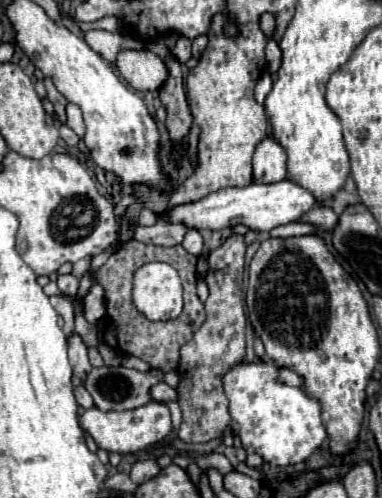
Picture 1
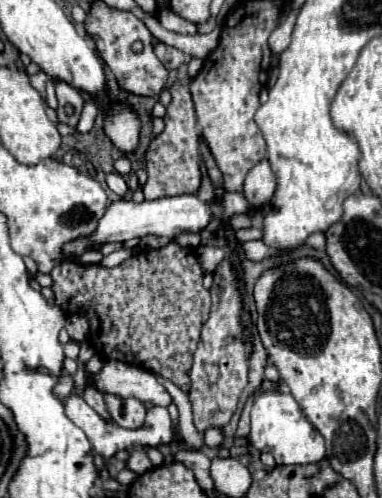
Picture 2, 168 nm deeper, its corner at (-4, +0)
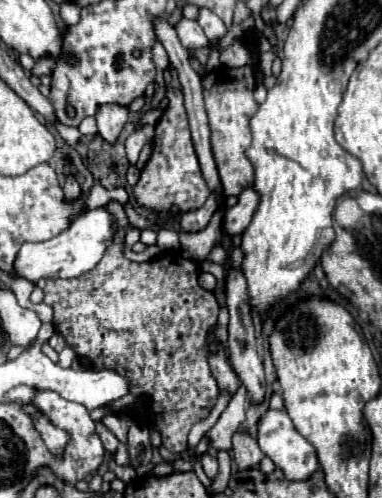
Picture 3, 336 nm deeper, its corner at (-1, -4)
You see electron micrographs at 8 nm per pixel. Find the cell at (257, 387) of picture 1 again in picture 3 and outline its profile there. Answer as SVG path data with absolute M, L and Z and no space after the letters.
M269 408L259 418L259 422L257 422L257 444L263 450L263 454L267 454L275 462L277 468L283 468L287 480L303 480L303 476L311 476L311 472L315 472L319 468L317 452L315 452L313 444L297 432L297 428L293 426L293 422L285 410Z

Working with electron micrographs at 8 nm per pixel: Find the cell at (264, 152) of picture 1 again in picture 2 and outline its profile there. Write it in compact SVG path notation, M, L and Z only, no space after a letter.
M268 160L258 162L244 180L244 196L250 200L250 204L266 204L266 200L272 200L272 194L276 190L276 178L270 170Z

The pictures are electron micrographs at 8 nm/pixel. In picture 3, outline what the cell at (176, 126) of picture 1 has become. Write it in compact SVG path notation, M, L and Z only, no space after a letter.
M167 88L167 100L169 104L161 120L155 126L153 154L147 166L141 170L141 178L133 186L133 194L137 202L147 210L159 212L159 208L179 208L179 214L183 214L183 212L201 208L211 192L205 180L201 180L201 170L199 170L199 162L197 162L193 144L191 144L191 134L189 134L181 90Z

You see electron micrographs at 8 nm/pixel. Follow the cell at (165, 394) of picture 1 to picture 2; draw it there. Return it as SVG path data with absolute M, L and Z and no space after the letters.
M104 362L102 370L90 376L94 376L94 384L102 388L102 394L114 392L114 396L134 396L142 402L152 402L154 406L168 406L172 402L170 394L152 372L126 362Z

